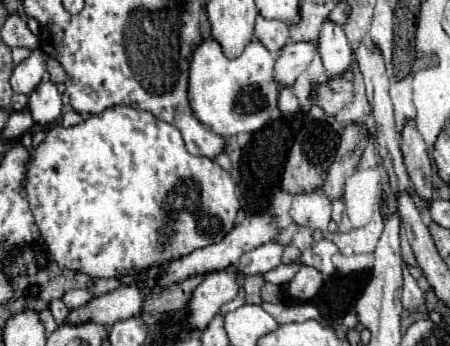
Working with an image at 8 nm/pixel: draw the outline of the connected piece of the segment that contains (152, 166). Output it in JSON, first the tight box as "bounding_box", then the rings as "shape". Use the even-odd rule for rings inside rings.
{"bounding_box":[27,107,241,277],"shape":[[[111,107],[105,109],[103,113],[91,115],[87,121],[75,127],[61,127],[53,125],[45,137],[45,141],[37,147],[35,157],[29,165],[27,179],[31,179],[31,211],[35,215],[35,223],[41,231],[41,237],[47,245],[47,250],[52,261],[56,262],[61,269],[73,269],[79,273],[85,273],[89,277],[133,277],[135,273],[151,267],[151,265],[161,265],[169,263],[173,259],[185,257],[193,253],[199,247],[207,247],[219,239],[223,239],[235,225],[235,217],[241,209],[239,205],[239,195],[237,195],[237,185],[233,183],[231,175],[223,171],[215,161],[207,157],[193,157],[187,153],[181,133],[177,127],[159,121],[147,111],[139,111],[133,107]]]}

